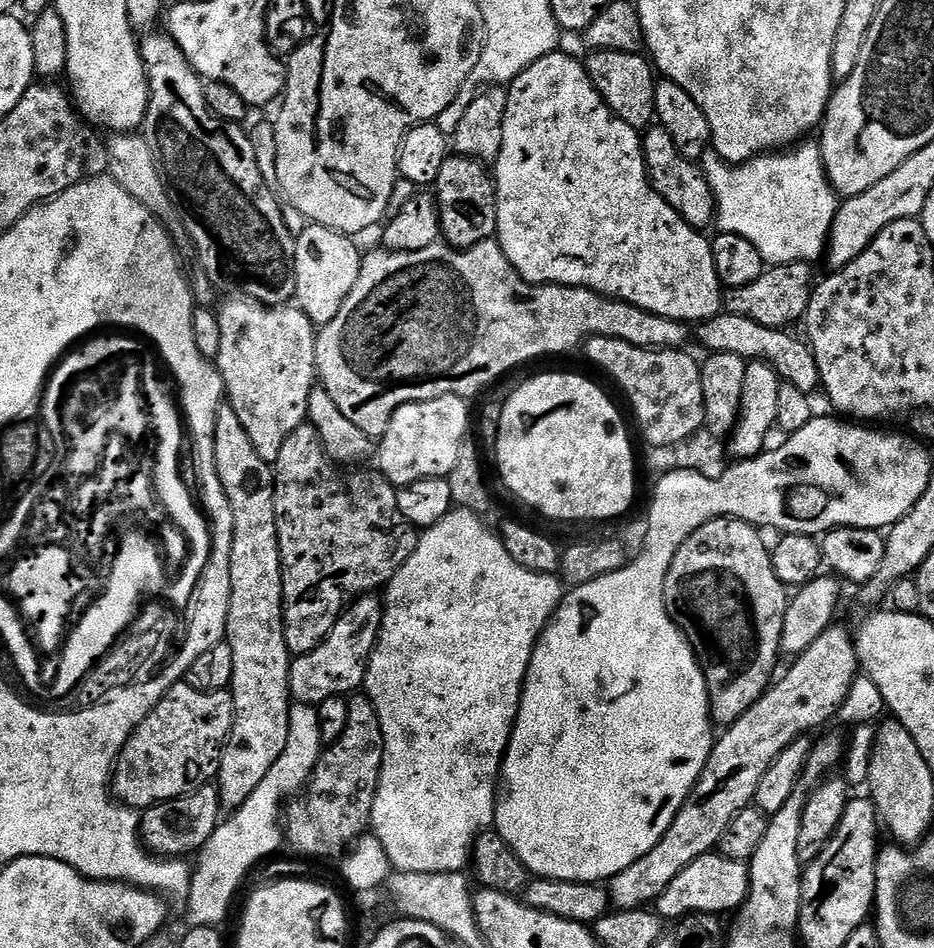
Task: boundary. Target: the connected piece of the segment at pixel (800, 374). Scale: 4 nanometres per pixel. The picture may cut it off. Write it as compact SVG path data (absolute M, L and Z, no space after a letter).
M721 314L701 320L694 328L694 340L702 347L708 348L709 353L738 354L743 360L749 362L762 360L771 365L780 376L783 383L798 386L798 390L812 394L821 387L818 362L814 358L812 349L803 339L791 336L791 331L770 326L758 326L758 322L750 322L750 318L738 318Z

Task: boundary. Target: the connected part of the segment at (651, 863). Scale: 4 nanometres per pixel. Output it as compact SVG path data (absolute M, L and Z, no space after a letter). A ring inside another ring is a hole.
M839 626L827 628L822 638L814 642L814 646L801 652L791 663L788 673L784 677L781 675L764 693L762 699L754 706L750 706L746 714L742 714L742 718L727 725L725 732L728 733L713 743L712 753L706 762L704 773L700 775L700 781L692 788L692 794L682 806L682 810L678 810L670 830L662 834L662 842L658 842L658 846L654 846L650 854L638 858L634 866L626 866L622 874L607 881L606 887L613 909L629 912L651 905L664 893L666 886L670 886L670 882L674 882L674 878L678 878L678 874L682 874L682 870L690 866L690 862L709 855L719 845L722 834L726 834L730 822L734 822L734 818L738 818L738 814L755 801L758 782L762 782L762 774L770 770L774 758L778 758L778 754L782 754L782 750L786 750L790 742L807 737L811 728L820 728L828 719L832 720L848 699L852 684L858 680L858 673L861 671L853 633Z

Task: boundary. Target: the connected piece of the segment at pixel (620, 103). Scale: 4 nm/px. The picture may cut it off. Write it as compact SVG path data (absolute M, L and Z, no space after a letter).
M618 50L589 51L586 56L586 67L598 94L610 106L610 110L622 122L626 122L637 130L653 127L656 120L654 106L654 90L656 89L657 73L647 55L640 52L619 52Z

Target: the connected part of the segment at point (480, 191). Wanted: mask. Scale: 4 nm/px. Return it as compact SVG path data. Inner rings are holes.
M459 154L449 155L446 162L442 162L442 170L434 185L436 205L440 211L440 234L443 243L450 248L469 248L478 246L478 242L486 242L496 235L498 226L498 206L496 205L496 182L491 171L488 172L483 163L469 156Z

